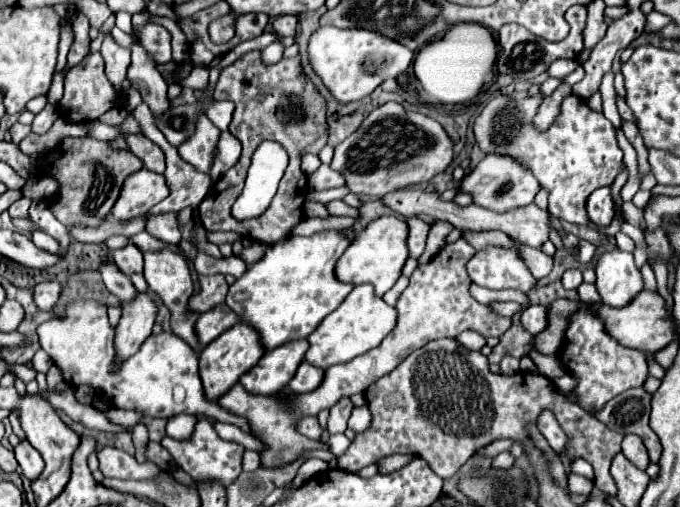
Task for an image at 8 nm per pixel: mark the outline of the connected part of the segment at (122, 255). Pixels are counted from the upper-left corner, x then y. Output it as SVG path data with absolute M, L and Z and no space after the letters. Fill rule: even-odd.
M128 244L128 246L122 248L122 250L110 252L110 260L112 260L112 262L118 266L118 270L122 270L126 276L142 272L142 252L140 252L134 244Z

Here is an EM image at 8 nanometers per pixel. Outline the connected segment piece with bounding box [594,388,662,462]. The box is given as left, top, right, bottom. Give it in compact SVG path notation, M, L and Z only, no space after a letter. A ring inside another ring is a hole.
M630 388L620 396L612 398L610 402L606 402L606 406L598 410L594 416L614 432L640 436L648 450L650 462L658 462L662 446L658 436L648 426L650 398L652 396L644 388Z

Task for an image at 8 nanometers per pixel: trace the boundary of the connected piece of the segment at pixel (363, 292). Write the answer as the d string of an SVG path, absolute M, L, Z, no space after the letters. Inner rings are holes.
M370 284L356 286L344 302L328 314L320 326L308 336L310 348L306 352L306 360L314 366L330 368L340 362L348 362L358 354L364 354L372 350L372 346L378 346L382 338L396 326L396 308L388 306L382 298L378 298Z

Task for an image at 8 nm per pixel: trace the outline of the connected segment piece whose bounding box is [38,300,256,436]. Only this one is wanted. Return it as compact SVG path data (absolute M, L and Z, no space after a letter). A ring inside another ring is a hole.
M76 300L76 302L70 302L68 308L66 308L66 316L50 320L50 322L44 322L38 328L38 336L40 336L42 350L62 370L64 380L70 386L80 386L80 384L82 386L90 386L90 388L96 390L96 394L104 394L104 396L112 398L116 408L140 410L140 412L144 412L146 416L152 416L152 418L172 418L176 414L192 414L192 416L204 414L204 416L208 416L212 420L218 420L218 422L230 422L230 424L238 426L242 432L246 432L250 436L256 436L256 434L252 434L252 428L248 426L248 420L238 418L236 414L228 414L214 400L206 400L204 388L202 388L202 380L198 376L198 356L196 356L196 352L184 340L180 340L174 334L162 332L158 336L150 336L142 344L142 348L132 358L128 358L122 364L122 368L118 372L110 372L112 370L112 354L114 354L114 348L112 348L114 328L108 324L106 306L96 302L96 300Z

